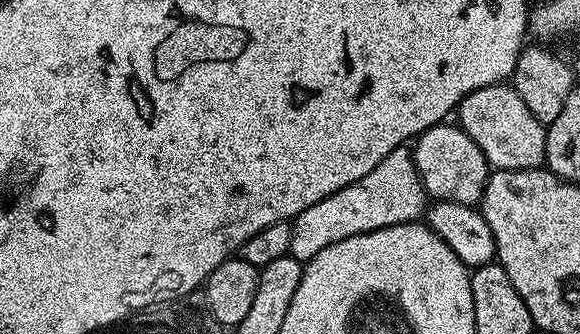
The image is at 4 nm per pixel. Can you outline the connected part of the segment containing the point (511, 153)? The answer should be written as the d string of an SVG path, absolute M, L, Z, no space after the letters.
M508 82L487 85L483 89L475 89L466 97L455 112L456 122L483 149L483 157L487 157L490 168L499 171L526 171L532 167L540 168L545 161L545 133L546 124L537 120L535 113L523 105L523 97Z

